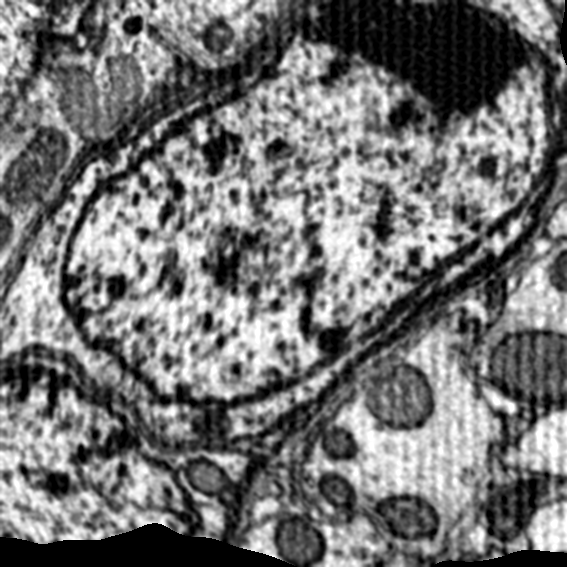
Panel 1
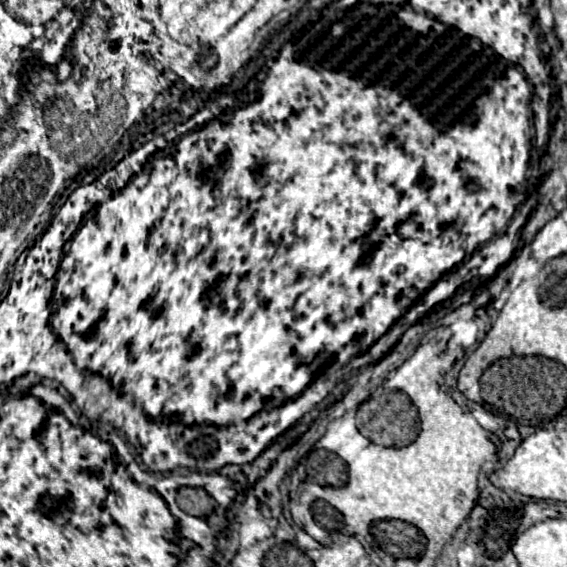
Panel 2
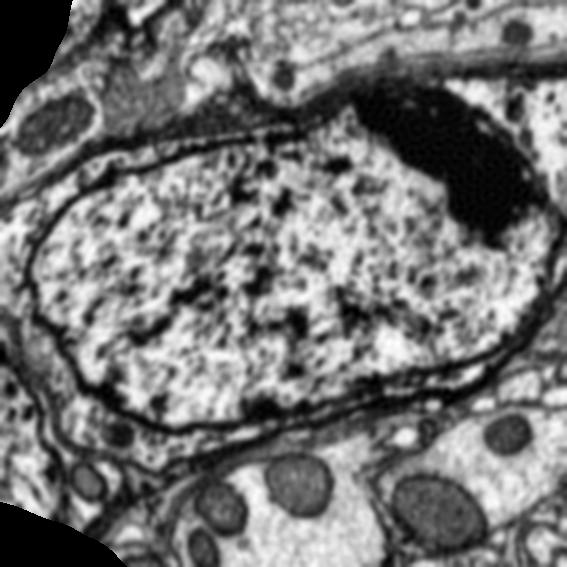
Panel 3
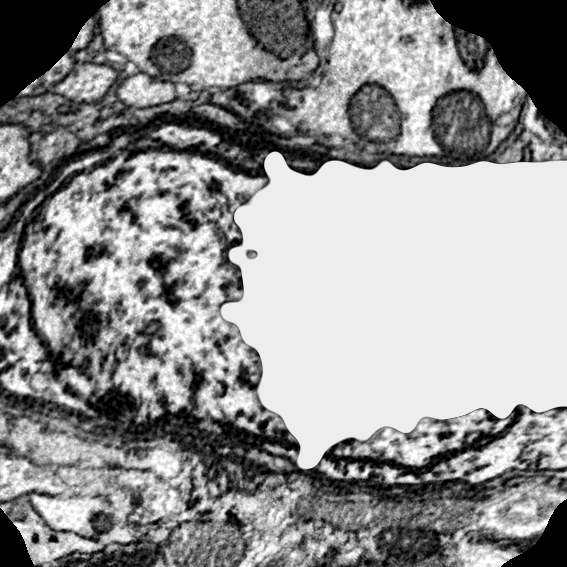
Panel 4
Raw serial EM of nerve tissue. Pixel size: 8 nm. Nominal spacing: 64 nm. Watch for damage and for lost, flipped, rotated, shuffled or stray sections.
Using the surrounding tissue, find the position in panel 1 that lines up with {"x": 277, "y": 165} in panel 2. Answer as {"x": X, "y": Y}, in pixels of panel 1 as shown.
{"x": 290, "y": 144}

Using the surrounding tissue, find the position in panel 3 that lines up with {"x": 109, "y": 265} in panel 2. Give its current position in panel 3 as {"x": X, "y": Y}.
{"x": 107, "y": 230}

